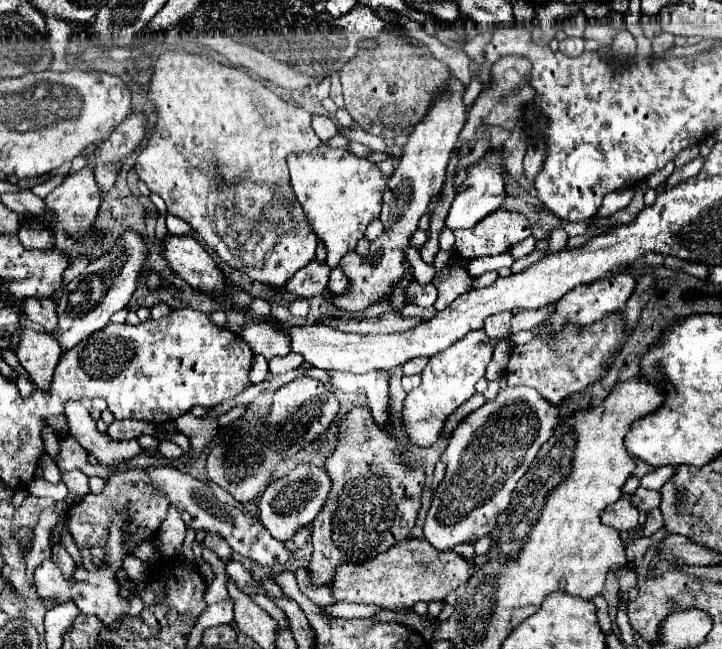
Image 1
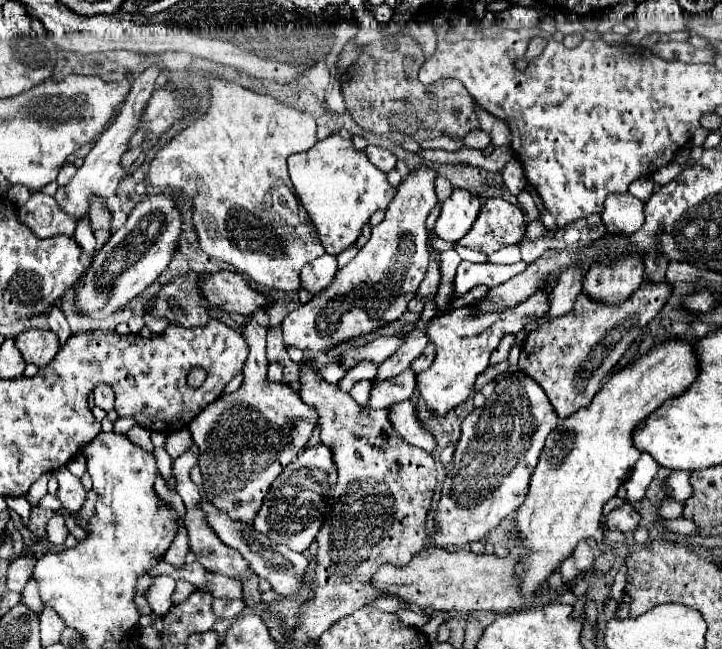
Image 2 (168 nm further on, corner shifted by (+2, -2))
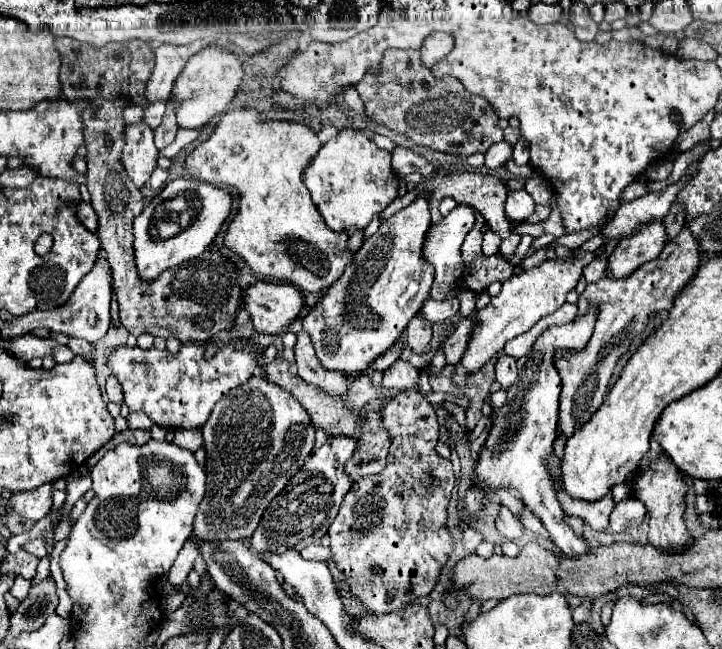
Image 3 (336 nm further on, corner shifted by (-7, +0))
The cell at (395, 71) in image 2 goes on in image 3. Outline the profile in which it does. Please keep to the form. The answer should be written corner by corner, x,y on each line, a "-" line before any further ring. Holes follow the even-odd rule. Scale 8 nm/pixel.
385,50
381,70
369,70
355,88
369,120
411,138
415,144
447,154
471,156
503,140
503,130
497,128
497,116
487,100
467,92
455,78
435,78
423,66
419,50

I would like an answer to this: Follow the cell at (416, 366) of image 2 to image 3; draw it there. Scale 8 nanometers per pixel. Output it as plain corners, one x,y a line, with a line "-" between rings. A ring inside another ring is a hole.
463,318
457,326
457,330
447,336
447,340
443,342
443,354
445,354
445,360
447,364
457,364
465,352
465,346
467,346
467,340
469,340
469,334
471,334
471,318

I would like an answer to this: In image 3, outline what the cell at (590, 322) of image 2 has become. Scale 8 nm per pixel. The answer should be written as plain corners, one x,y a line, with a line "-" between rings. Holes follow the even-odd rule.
685,228
681,236
665,244
659,258
643,264
635,274
623,280
601,278
599,282
587,284
587,288
579,294
577,318
585,316
589,310
595,310
597,322
595,332
583,350
555,350
553,356
563,386
559,400
559,430
565,438
571,436
575,426
587,422
599,410
599,404
603,404
609,390
609,380
617,360
629,350
631,340
643,334
651,316
673,308
677,294
691,282
691,278
695,278
699,258
695,238

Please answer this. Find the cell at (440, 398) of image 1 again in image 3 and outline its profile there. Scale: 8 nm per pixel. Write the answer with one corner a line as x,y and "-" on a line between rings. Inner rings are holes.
593,252
575,254
575,260
571,260
571,262
565,262
561,258
545,260
541,266
525,270
519,276
513,276
507,282
503,282
501,292
497,296
493,296
485,308
471,314
473,332
469,336
467,350
465,350
463,358
455,364
451,382
457,388
467,386
469,376
473,372
481,370
493,356
501,354
507,340
527,332
541,318
553,314
557,308
561,308
565,304
565,294
577,286
577,280
581,278
581,272
583,272
583,266
587,266
591,260
593,260

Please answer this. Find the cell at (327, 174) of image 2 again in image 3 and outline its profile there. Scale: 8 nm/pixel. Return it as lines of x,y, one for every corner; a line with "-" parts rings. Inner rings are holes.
345,128
339,130
335,138
331,138
317,154
315,158
309,162
309,166
303,172
303,182
307,186
307,190
311,192
311,198
319,210
319,214
323,216
325,224
335,230
335,232
351,232
351,230
365,230
367,224
379,216
397,196
399,196
399,178
393,172
391,166
391,152
379,150
373,140
369,140
365,136
363,130
353,130
353,128

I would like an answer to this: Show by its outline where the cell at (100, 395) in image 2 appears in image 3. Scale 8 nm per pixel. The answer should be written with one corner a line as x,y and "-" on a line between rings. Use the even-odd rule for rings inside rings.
109,376
109,378
107,378
105,392
111,402
123,404
123,390
121,390
121,386
119,386
119,382
117,382
115,376

